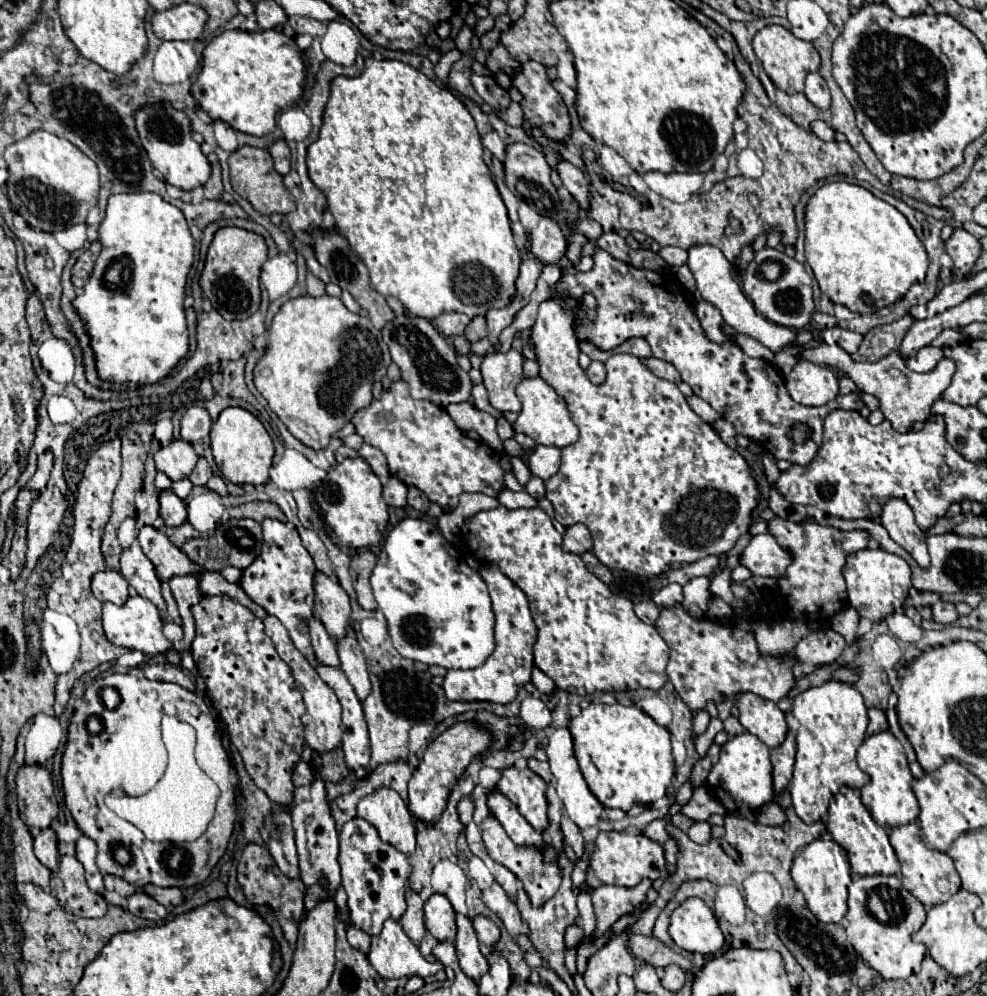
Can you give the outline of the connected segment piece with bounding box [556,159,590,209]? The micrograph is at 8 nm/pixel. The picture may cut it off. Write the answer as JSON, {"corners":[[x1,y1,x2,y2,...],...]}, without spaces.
{"corners":[[560,159,558,165,556,165,556,171,564,183,564,187,572,193,572,197,578,201,578,205,582,209,588,207,588,201,590,201,590,193,588,193,588,185,590,181,586,179,586,173,582,169,578,169,576,165,572,165,570,161,566,159]]}

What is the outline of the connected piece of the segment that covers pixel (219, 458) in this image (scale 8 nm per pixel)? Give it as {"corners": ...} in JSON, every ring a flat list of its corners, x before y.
{"corners":[[242,407,224,409,212,425,210,445,212,445,214,461,228,481,236,485,244,485,244,483,264,485,268,481,268,469,274,457,274,443,268,431,264,429,264,425,250,411]]}

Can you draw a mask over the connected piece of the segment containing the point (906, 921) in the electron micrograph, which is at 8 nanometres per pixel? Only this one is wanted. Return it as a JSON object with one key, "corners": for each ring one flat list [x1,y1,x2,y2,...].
{"corners":[[870,875,854,877,848,885,848,913,840,923,846,929,848,941,868,967,884,979,906,979,920,971,926,955,926,947,912,941,912,933,922,927,924,919,924,905,902,887,896,875]]}

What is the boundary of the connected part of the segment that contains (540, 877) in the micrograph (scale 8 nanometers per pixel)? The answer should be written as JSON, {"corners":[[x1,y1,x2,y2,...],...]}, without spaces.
{"corners":[[488,815,488,817,484,819,484,823,482,823,482,841,484,841,484,845,486,845,488,855,490,855,496,863,508,867,520,881,524,881,524,889,526,889,526,893,528,893,532,905,540,907,542,903,546,903,546,901,558,891,560,881,562,881,562,871,560,871,560,867,556,865,556,861,550,861,550,863,544,861,544,855,542,855,536,847,532,847,532,845,516,845,516,843,506,835,506,831,502,829,502,825,498,823,498,819,496,819,494,815]]}

